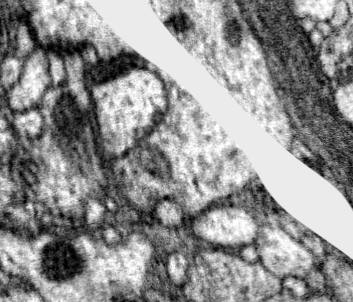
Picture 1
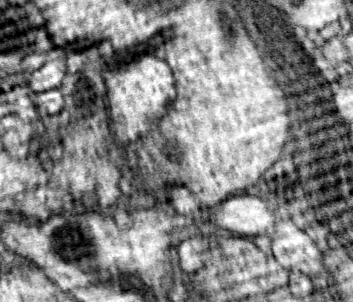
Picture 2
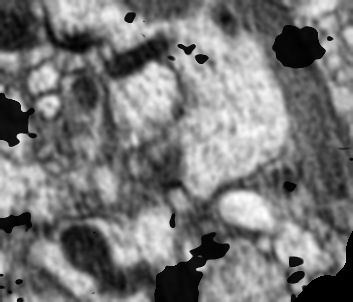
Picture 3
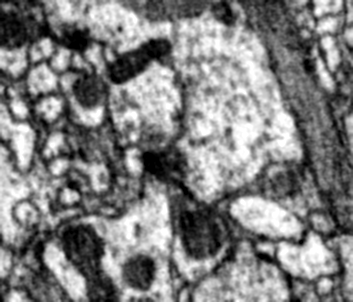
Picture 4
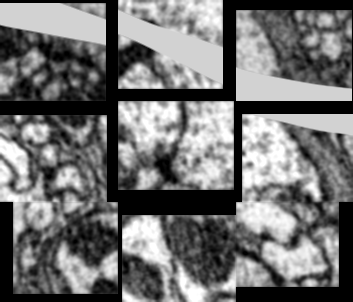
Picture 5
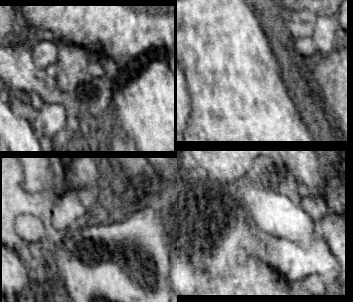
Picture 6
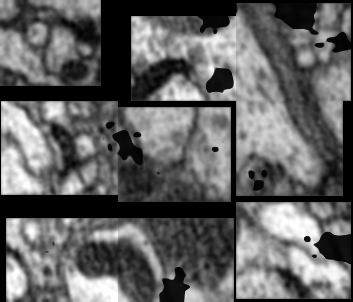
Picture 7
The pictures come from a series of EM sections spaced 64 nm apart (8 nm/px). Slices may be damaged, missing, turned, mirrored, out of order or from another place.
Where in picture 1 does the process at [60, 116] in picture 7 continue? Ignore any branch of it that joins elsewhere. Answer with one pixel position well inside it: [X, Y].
[28, 125]

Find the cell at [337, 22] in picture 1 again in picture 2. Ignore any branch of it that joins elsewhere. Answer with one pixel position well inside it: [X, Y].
[326, 35]

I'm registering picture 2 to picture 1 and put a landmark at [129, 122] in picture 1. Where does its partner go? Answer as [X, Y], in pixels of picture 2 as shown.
[139, 107]

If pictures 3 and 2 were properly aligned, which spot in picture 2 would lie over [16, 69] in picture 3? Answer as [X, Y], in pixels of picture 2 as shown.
[20, 71]

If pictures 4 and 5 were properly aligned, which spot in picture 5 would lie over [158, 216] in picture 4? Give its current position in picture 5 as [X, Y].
[157, 233]

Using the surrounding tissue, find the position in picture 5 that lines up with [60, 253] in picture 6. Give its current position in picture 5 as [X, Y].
[64, 245]

